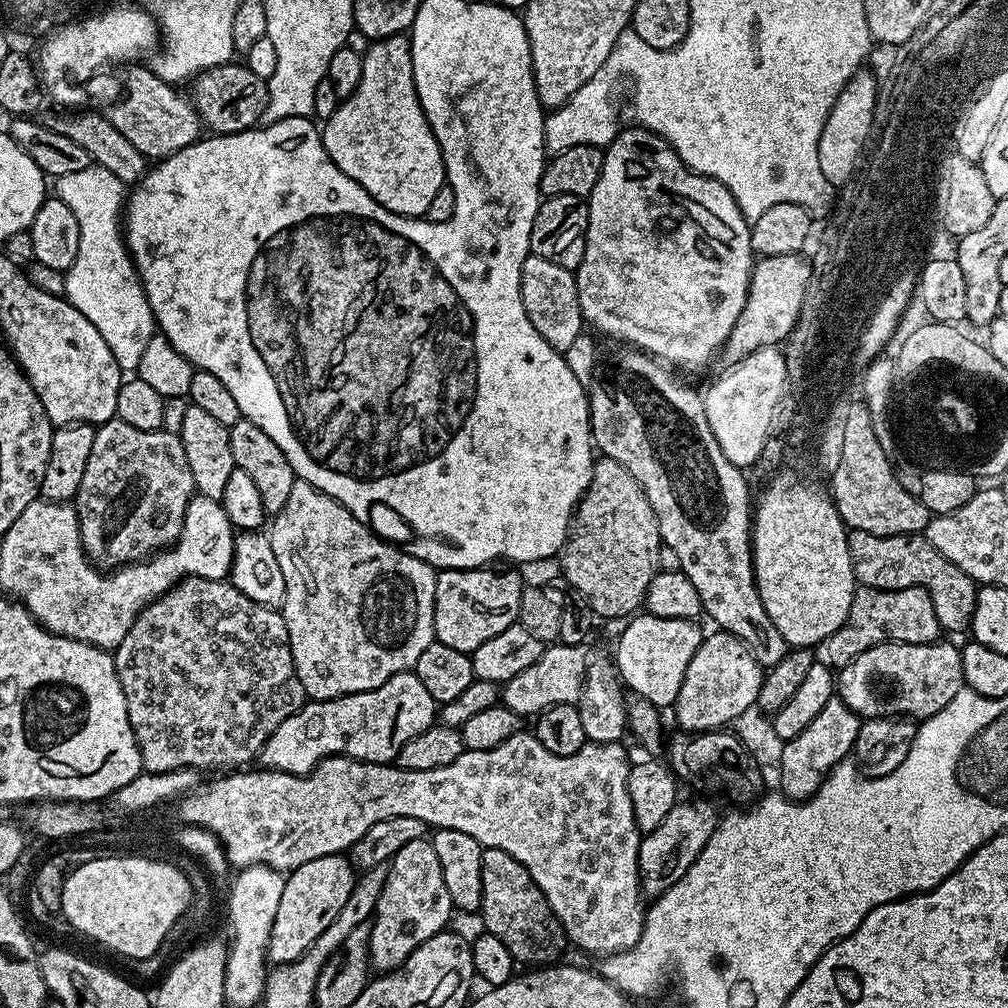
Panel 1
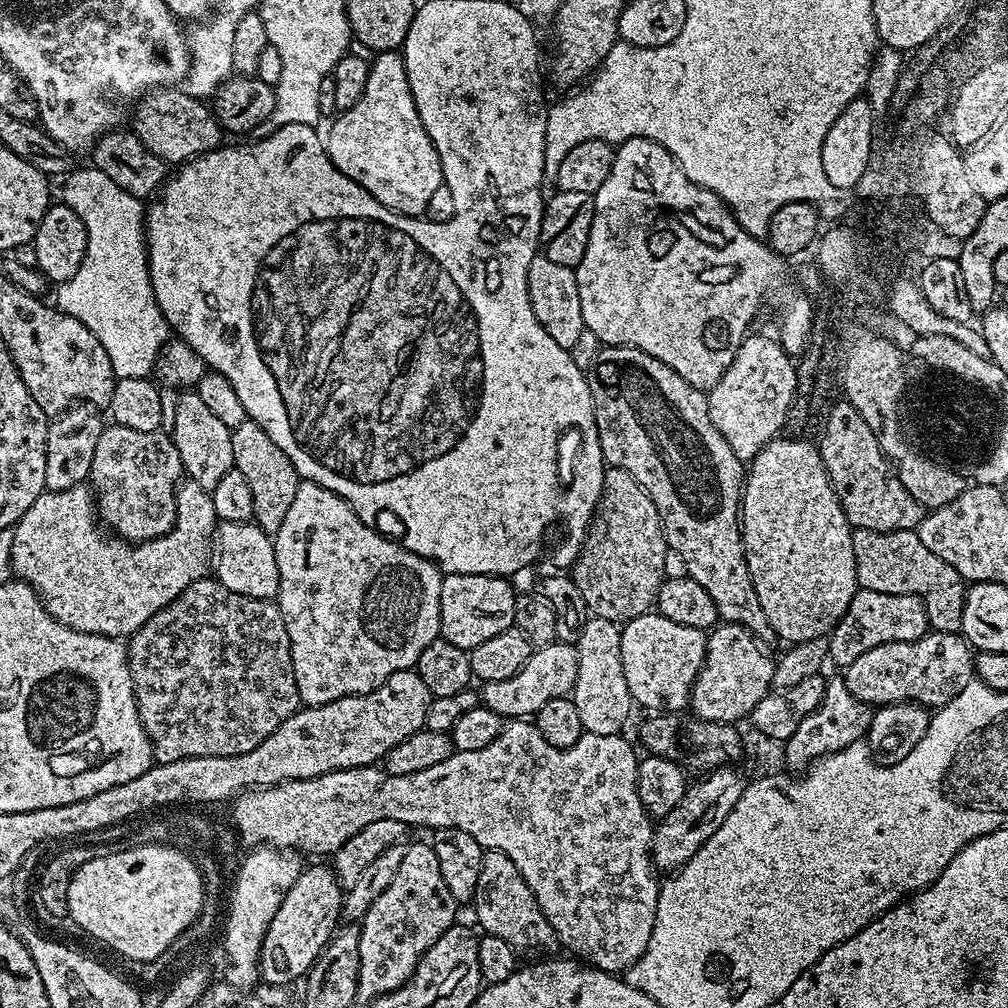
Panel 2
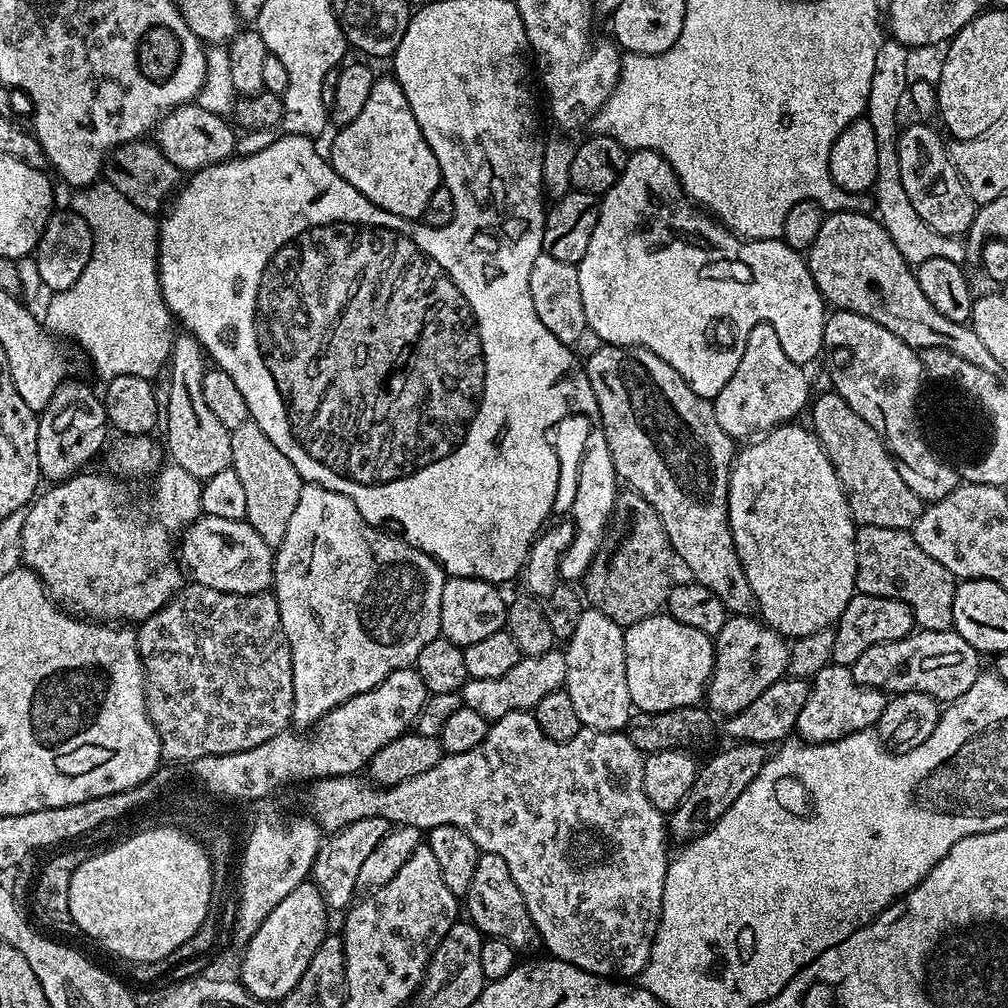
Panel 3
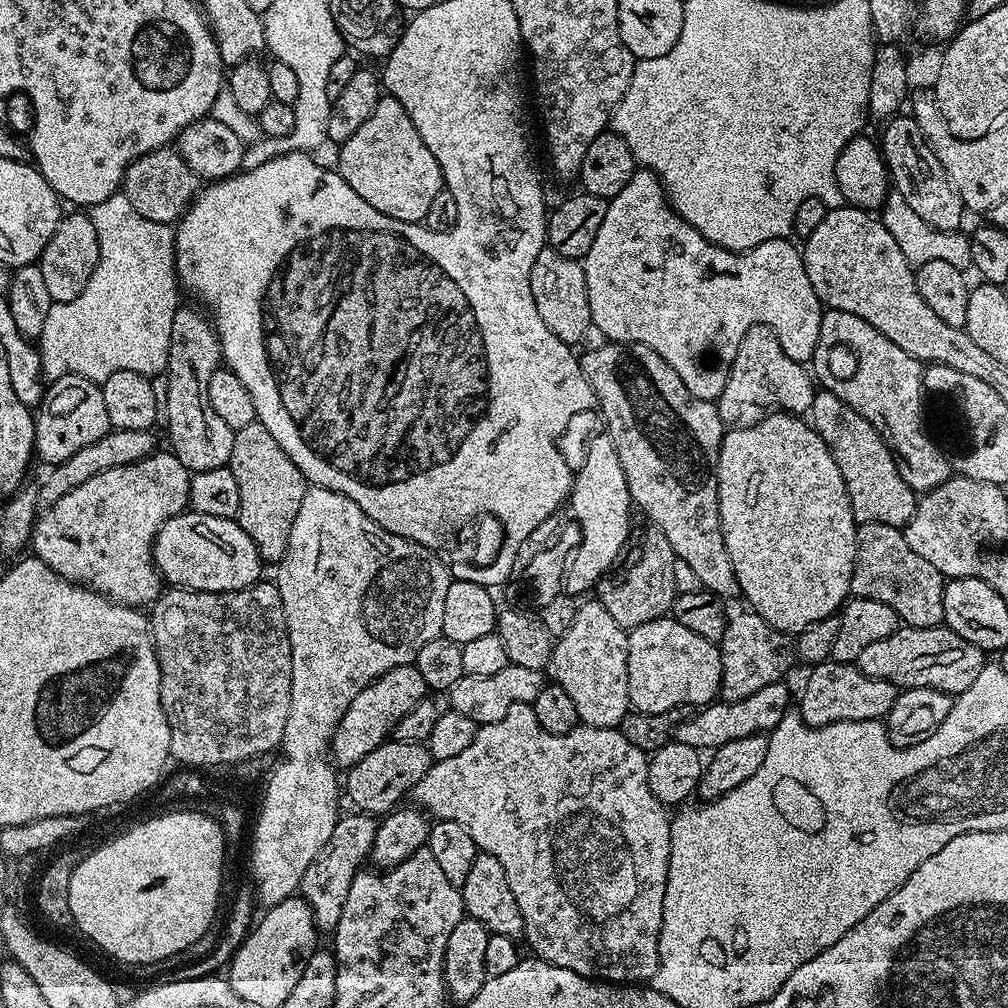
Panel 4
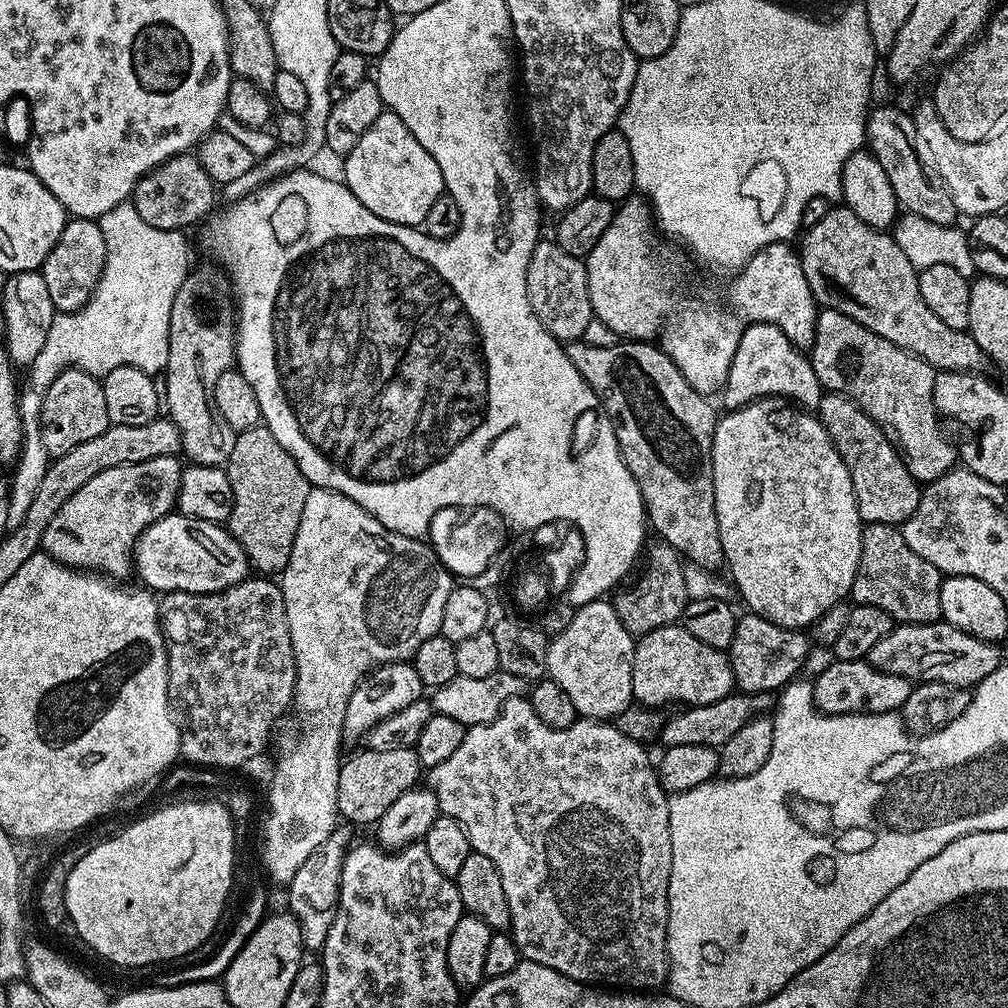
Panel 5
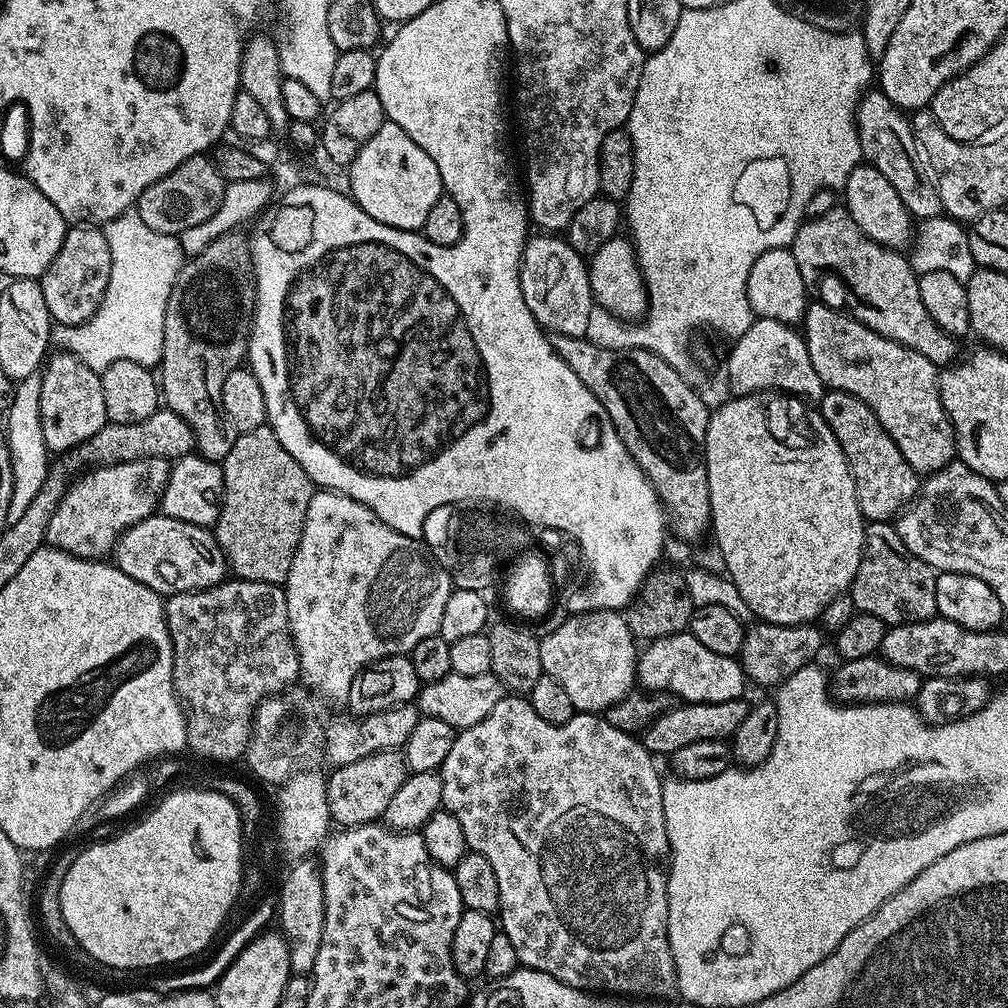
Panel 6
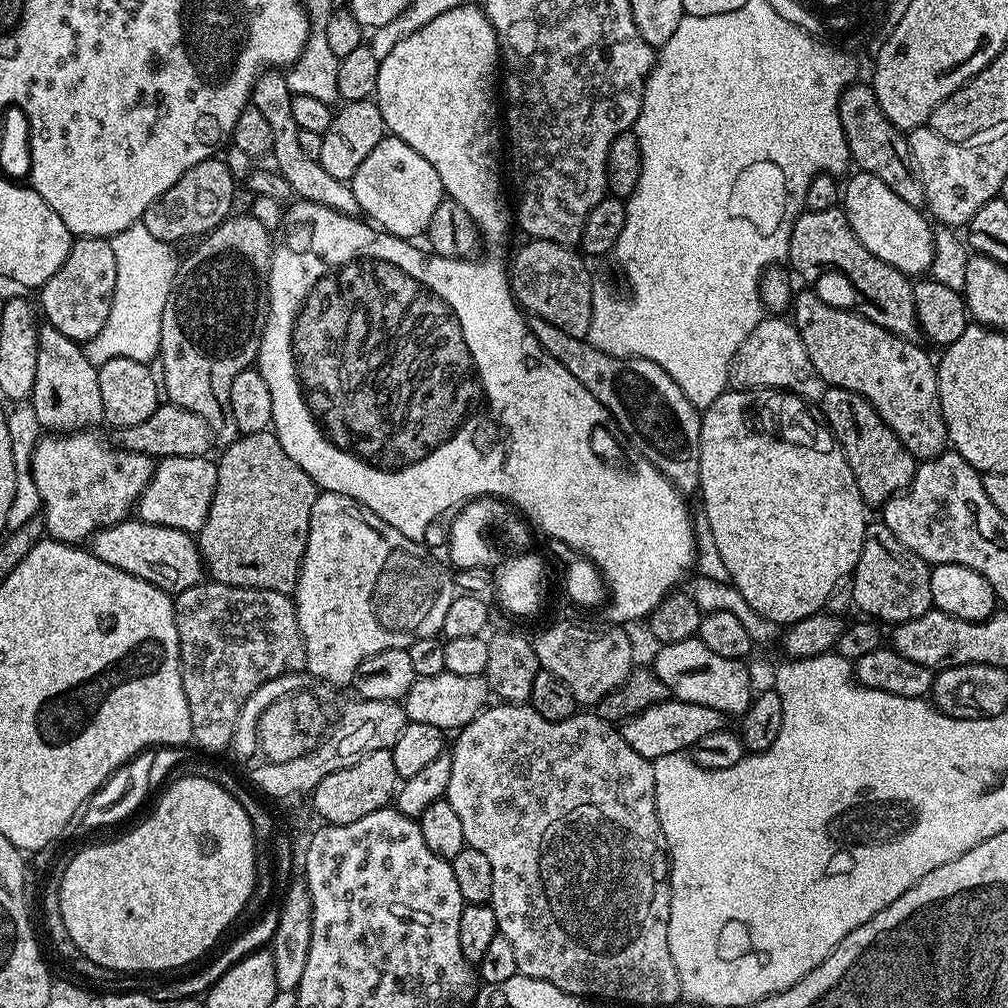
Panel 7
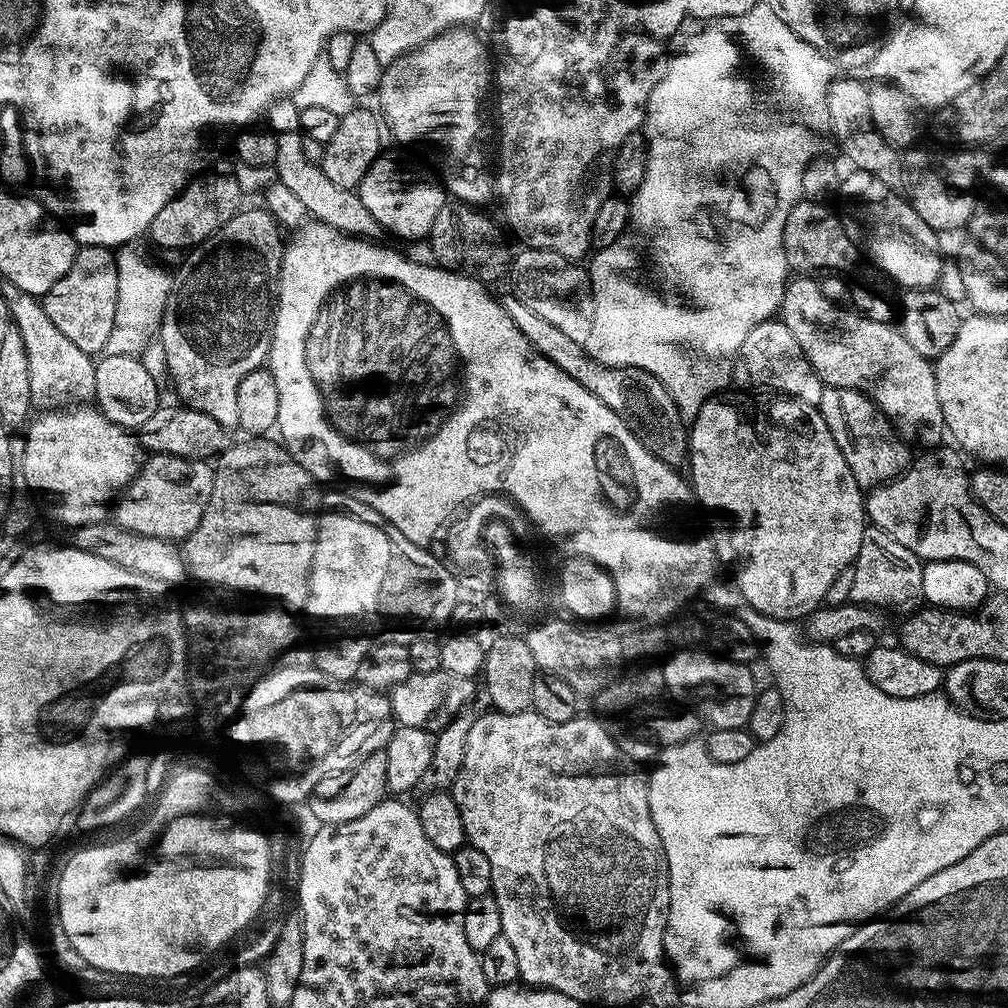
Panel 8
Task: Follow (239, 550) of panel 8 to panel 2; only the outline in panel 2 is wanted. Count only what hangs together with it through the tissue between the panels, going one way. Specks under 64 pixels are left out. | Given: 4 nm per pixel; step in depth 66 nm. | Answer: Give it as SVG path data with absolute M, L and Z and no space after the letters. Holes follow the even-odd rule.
M246 419L242 426L232 429L232 445L234 446L234 467L246 478L250 486L250 494L254 494L254 514L252 520L264 532L275 534L278 526L282 526L286 514L294 503L294 494L298 494L298 486L302 478L296 472L295 466L282 454L282 450L266 434L262 426Z

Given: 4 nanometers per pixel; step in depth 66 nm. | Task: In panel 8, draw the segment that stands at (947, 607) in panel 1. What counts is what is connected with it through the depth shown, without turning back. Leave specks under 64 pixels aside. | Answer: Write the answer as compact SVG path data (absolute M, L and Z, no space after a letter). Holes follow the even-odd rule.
M868 526L862 534L862 546L858 546L856 563L851 567L854 582L850 586L850 601L854 604L869 604L872 608L883 608L889 614L904 612L911 614L925 603L922 590L924 564L906 546L894 542L890 534Z

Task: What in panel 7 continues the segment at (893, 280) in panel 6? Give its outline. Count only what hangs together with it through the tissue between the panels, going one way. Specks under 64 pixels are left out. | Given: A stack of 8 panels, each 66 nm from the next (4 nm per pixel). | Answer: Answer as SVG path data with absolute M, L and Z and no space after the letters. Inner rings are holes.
M843 207L801 212L790 230L787 263L796 267L797 277L805 276L808 280L818 279L823 272L841 272L852 283L853 290L868 303L862 308L867 320L896 336L912 338L917 335L913 281L903 272L894 270L894 266L882 262L882 258L874 258L874 254L870 254L870 250L858 242L844 216Z

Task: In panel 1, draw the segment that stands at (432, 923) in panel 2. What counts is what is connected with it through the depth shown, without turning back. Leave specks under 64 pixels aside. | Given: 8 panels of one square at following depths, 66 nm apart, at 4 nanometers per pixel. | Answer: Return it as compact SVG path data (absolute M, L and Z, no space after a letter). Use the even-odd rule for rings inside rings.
M431 839L406 842L406 846L402 846L402 850L398 850L398 854L388 864L386 886L382 886L382 894L370 921L372 929L368 939L368 958L371 967L380 974L393 972L399 964L406 962L406 958L410 958L410 954L414 954L414 950L418 950L418 946L422 946L422 942L426 942L426 938L434 938L434 934L445 931L452 915L454 909L450 902L450 893L446 891L442 862L438 862L438 854L434 854Z

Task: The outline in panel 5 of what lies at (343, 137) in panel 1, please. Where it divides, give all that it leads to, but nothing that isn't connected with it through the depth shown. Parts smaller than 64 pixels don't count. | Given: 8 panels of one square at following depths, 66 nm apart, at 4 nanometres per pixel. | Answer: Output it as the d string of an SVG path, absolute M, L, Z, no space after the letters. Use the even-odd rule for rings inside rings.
M391 110L380 112L378 118L374 118L370 130L366 130L362 138L358 138L358 146L346 153L343 160L343 183L347 184L354 198L358 198L358 202L366 206L366 210L370 210L370 214L374 214L377 220L401 224L407 228L423 225L430 205L446 192L446 172L445 169L444 172L440 169L441 161L433 155L429 145L424 144L419 135L406 126L403 116L394 114Z

